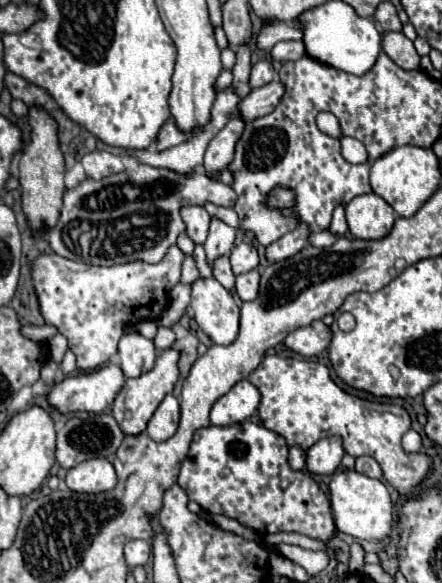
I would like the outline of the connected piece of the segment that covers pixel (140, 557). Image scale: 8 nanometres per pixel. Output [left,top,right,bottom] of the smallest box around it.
[124,541,152,567]

